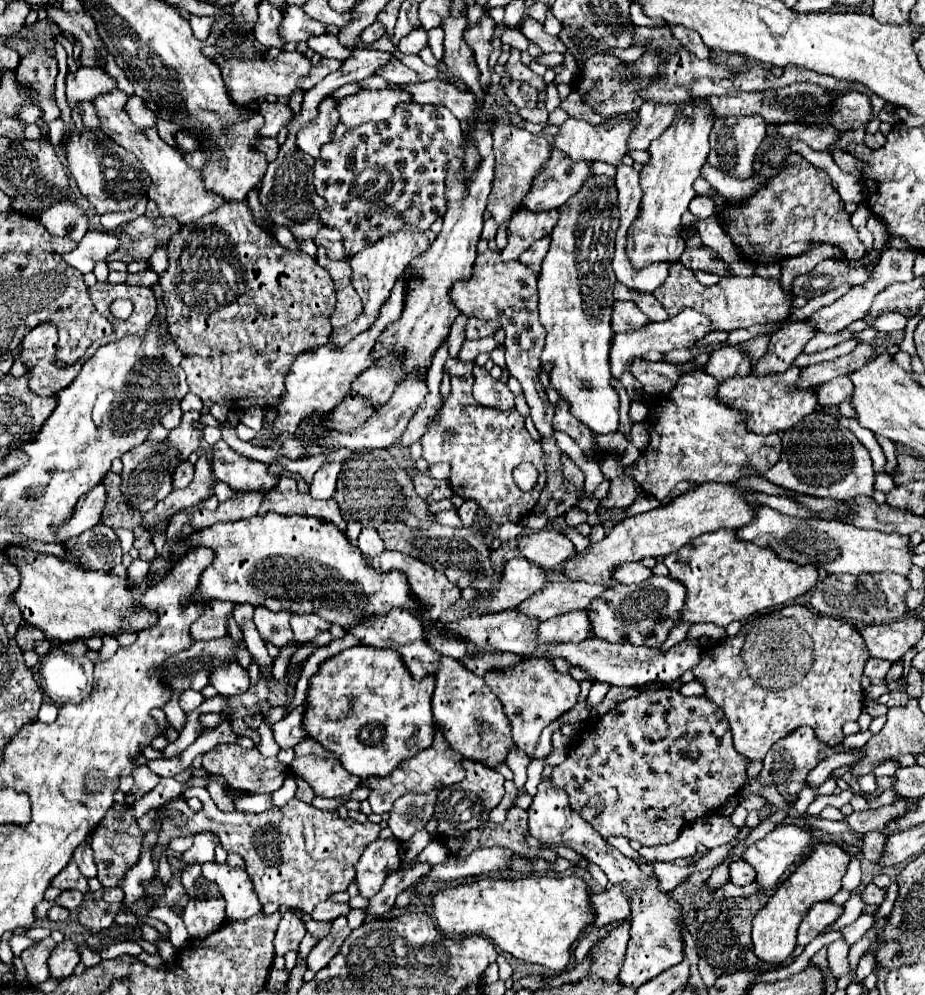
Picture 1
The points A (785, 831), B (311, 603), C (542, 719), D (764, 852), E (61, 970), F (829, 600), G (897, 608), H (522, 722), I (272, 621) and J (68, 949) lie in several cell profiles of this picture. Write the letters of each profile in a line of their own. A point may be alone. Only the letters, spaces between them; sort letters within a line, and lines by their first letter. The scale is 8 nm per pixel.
A D
B
C H
E J
F G
I

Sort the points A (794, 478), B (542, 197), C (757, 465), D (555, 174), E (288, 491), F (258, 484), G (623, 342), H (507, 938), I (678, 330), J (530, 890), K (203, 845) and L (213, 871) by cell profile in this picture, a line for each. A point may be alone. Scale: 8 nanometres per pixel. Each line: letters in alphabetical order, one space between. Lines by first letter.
A
B D
C
E
F
G I
H J
K
L

